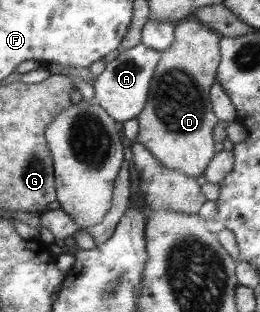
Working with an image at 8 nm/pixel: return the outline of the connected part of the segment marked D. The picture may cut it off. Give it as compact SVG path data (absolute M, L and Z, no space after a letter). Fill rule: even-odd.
M186 18L178 21L174 26L174 37L171 46L159 53L159 62L153 71L153 78L149 83L149 91L147 102L141 113L135 119L138 122L138 134L134 141L145 146L148 152L160 162L161 166L168 167L171 170L179 170L181 174L188 177L199 177L205 172L212 161L215 153L215 143L213 143L212 129L217 124L218 119L211 113L211 105L209 105L209 85L213 83L215 77L215 69L219 68L219 49L217 47L219 37L211 33L209 29L205 29L203 24L195 23L195 19ZM167 71L179 71L183 75L187 75L189 79L181 79L187 83L175 83L173 79L167 79Z

